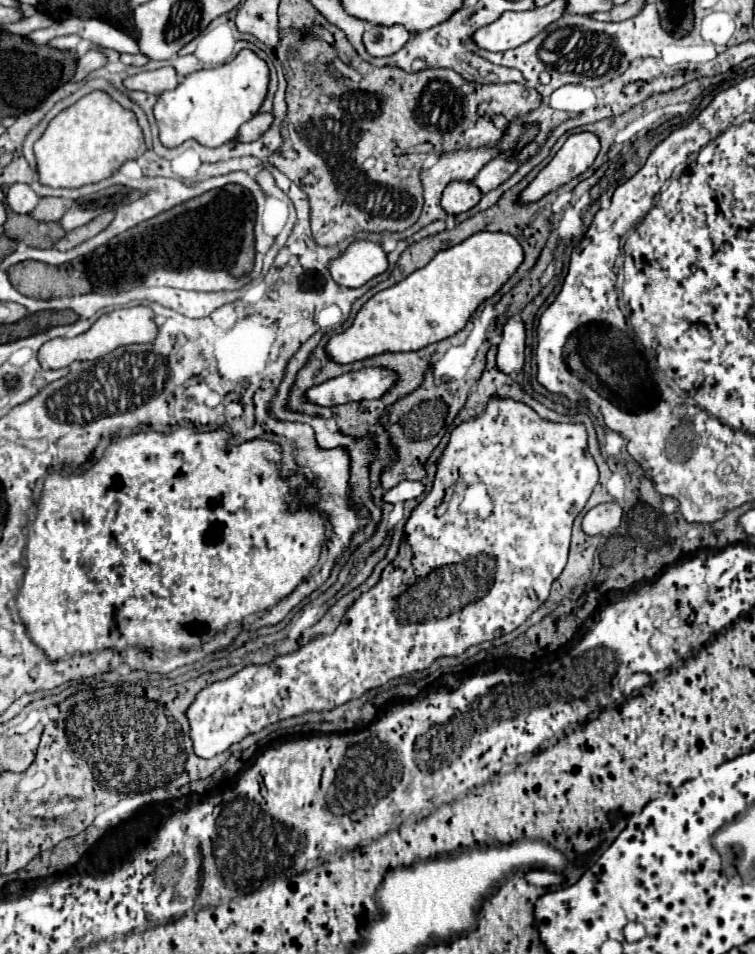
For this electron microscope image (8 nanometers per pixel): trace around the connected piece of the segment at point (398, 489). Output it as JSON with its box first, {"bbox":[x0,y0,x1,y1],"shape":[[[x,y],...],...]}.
{"bbox":[382,482,424,504],"shape":[[[400,482],[398,486],[390,488],[388,492],[384,492],[382,500],[396,504],[396,502],[406,502],[410,498],[418,498],[424,492],[424,484],[422,482]]]}

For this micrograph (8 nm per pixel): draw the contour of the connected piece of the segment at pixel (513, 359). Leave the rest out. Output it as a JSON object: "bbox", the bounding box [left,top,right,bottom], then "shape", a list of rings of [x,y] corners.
{"bbox":[498,316,526,374],"shape":[[[512,316],[504,326],[502,342],[498,346],[498,368],[506,374],[520,372],[524,366],[526,328],[518,316]]]}

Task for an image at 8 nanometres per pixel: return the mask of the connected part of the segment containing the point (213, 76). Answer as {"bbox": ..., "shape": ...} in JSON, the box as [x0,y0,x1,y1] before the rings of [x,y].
{"bbox":[154,50,268,148],"shape":[[[240,50],[234,60],[226,62],[222,66],[208,68],[208,70],[196,70],[196,72],[184,76],[184,80],[174,90],[158,94],[156,104],[154,104],[154,118],[156,118],[158,130],[160,130],[160,142],[166,148],[176,148],[184,140],[194,138],[208,148],[222,146],[222,144],[234,140],[234,136],[238,134],[238,128],[258,114],[260,104],[266,98],[266,92],[268,92],[268,66],[252,50]]]}

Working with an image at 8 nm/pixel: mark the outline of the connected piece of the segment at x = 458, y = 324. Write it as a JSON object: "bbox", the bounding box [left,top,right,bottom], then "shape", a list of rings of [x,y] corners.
{"bbox":[326,232,524,364],"shape":[[[478,232],[466,238],[464,242],[438,252],[432,262],[428,262],[424,268],[412,272],[402,282],[396,282],[394,286],[374,294],[356,314],[350,328],[346,328],[340,334],[334,334],[326,344],[326,354],[336,364],[350,364],[356,360],[364,360],[382,352],[410,352],[420,350],[428,344],[440,342],[448,336],[454,336],[458,330],[464,328],[468,318],[474,314],[474,310],[490,296],[494,296],[502,284],[516,272],[516,268],[522,264],[524,252],[522,246],[516,242],[514,236],[506,232]]]}

